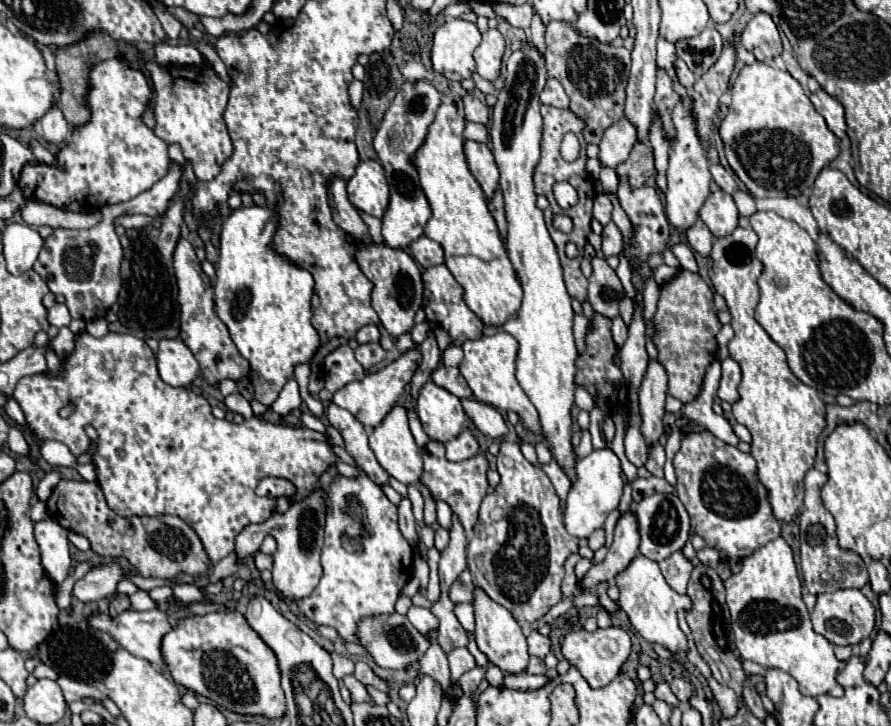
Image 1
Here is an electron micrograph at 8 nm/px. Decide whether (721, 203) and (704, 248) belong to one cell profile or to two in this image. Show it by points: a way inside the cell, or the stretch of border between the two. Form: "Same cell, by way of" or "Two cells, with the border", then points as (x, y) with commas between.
Two cells, with the border (698, 219), (703, 220), (704, 225), (707, 226), (707, 228), (711, 231), (712, 237), (714, 237), (714, 239)

